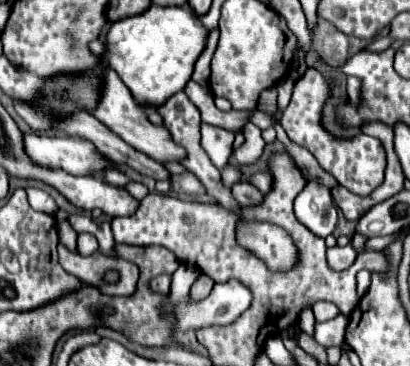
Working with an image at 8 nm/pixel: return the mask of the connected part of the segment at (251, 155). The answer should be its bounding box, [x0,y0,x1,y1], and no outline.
[234,124,262,164]

